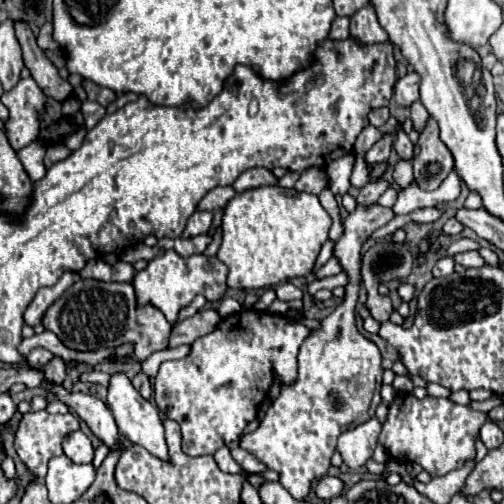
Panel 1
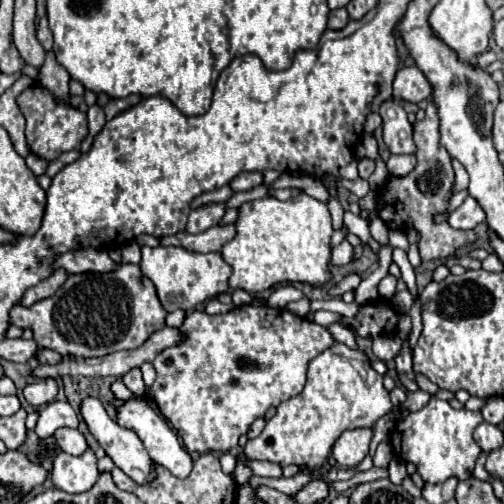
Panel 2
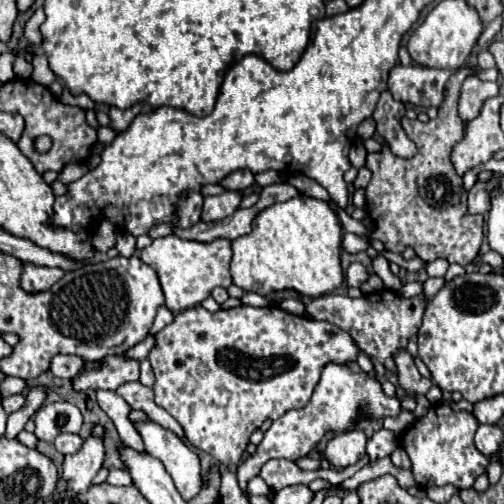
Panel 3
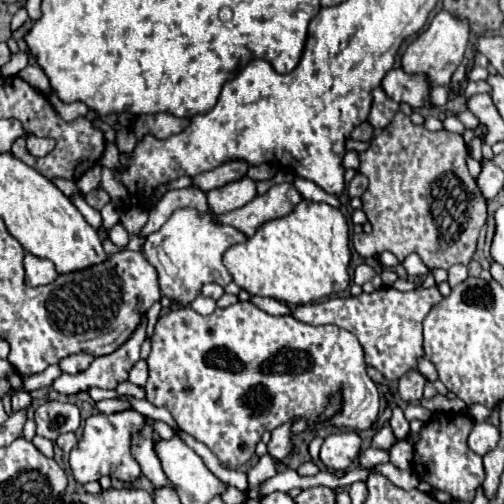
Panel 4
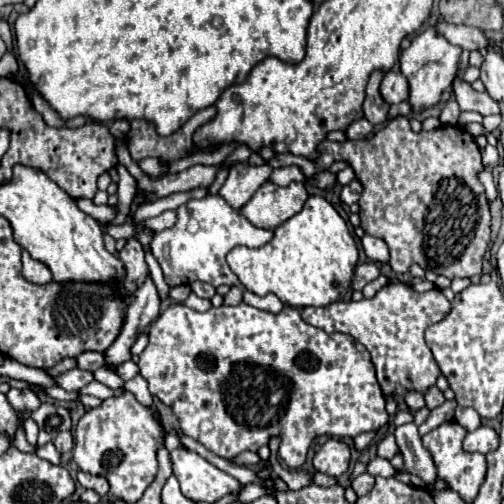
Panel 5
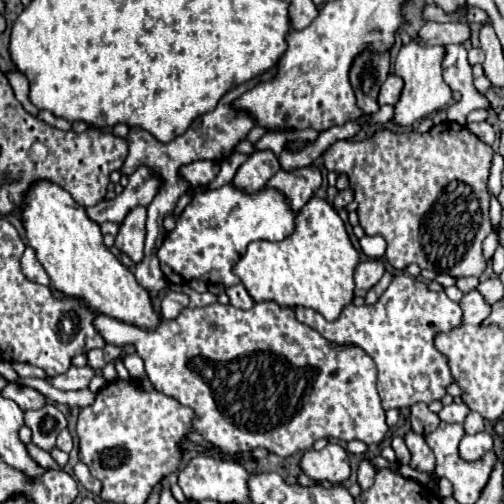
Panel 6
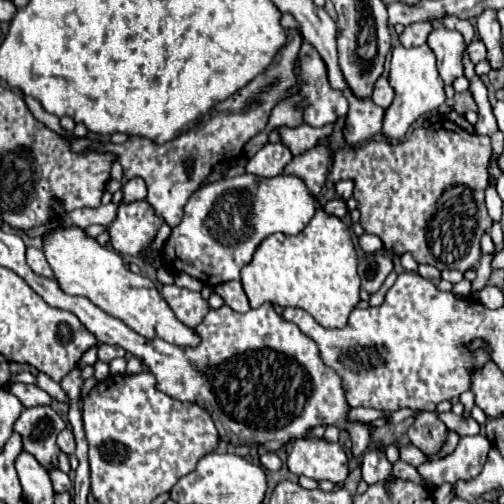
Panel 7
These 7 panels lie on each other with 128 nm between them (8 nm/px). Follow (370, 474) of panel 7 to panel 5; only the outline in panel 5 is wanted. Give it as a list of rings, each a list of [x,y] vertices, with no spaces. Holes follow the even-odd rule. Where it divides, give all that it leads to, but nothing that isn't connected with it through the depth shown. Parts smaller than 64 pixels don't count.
[[[360,474],[358,478],[352,480],[352,490],[356,492],[356,496],[364,496],[372,490],[372,484],[374,484],[374,478],[368,476],[368,474]]]

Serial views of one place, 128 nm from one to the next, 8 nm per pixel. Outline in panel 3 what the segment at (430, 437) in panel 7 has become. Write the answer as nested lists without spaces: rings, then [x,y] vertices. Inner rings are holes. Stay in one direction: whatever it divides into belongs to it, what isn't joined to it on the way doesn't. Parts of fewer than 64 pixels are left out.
[[[406,348],[398,350],[394,354],[394,364],[396,364],[396,370],[398,370],[398,380],[400,380],[400,386],[408,392],[408,394],[426,394],[432,386],[432,380],[430,378],[424,378],[416,364],[414,364],[414,358],[408,354]]]

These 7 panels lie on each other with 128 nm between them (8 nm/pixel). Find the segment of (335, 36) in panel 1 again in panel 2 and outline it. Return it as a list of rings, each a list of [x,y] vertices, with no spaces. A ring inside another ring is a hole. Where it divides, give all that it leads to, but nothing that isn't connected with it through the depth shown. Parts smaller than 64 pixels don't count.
[[[338,8],[338,10],[332,10],[330,12],[330,20],[328,20],[328,28],[330,30],[342,30],[346,24],[348,24],[348,12],[346,8]]]

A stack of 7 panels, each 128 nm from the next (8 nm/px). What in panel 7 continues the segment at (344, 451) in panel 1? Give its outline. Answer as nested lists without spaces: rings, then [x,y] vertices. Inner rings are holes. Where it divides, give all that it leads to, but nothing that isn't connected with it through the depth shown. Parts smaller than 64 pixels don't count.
[[[320,438],[296,440],[296,444],[292,446],[292,450],[288,454],[288,468],[290,468],[290,472],[294,472],[298,476],[304,474],[304,476],[314,478],[314,480],[330,480],[334,484],[342,484],[348,476],[348,458],[346,458],[344,448],[338,442],[328,444]]]

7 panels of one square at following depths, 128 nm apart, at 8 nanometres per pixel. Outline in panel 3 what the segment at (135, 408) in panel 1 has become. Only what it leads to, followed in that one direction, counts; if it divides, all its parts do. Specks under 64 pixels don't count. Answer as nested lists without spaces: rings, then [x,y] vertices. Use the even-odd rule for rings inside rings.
[[[154,420],[134,422],[134,428],[144,440],[148,454],[158,458],[172,476],[176,490],[184,500],[190,500],[200,490],[200,460],[198,454],[184,444],[174,432],[162,428]]]

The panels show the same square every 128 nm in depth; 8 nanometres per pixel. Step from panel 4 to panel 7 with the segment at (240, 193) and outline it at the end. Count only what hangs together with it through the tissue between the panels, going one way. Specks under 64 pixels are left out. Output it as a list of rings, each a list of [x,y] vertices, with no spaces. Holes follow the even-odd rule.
[[[266,144],[258,150],[246,164],[246,172],[262,178],[274,178],[282,172],[282,168],[292,160],[292,154],[284,144]]]

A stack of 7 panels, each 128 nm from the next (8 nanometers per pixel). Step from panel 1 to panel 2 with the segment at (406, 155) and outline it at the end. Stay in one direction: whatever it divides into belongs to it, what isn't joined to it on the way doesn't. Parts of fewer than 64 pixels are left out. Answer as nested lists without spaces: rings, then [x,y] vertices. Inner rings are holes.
[[[388,100],[380,106],[380,116],[384,120],[384,142],[392,154],[414,154],[416,146],[412,142],[412,124],[400,104]]]

